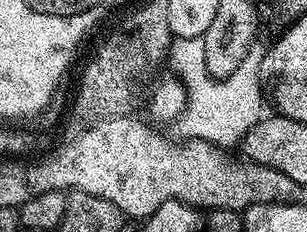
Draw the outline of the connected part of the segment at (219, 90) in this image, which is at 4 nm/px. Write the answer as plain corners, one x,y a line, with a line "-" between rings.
203,36
198,38
178,38
174,37
168,49
168,63
171,64
173,71
185,86
185,108
181,112
180,123
183,124
187,133
191,138
201,139
205,143
218,146
222,149
232,149
232,146
241,144
244,135
260,121
262,111
262,97
264,98
263,79
261,77
262,57
265,56
267,46
262,45
261,40
252,43
250,49
246,53
246,57
242,59
242,65
234,69
229,77
224,79
216,79
210,73
206,66
205,41

